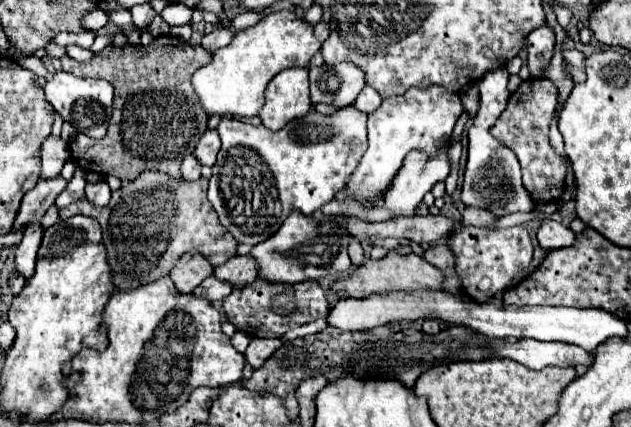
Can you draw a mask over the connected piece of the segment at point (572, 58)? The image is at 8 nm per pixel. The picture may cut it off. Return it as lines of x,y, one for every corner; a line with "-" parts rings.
563,50
563,60
571,68
573,82
585,82
585,54
579,50

